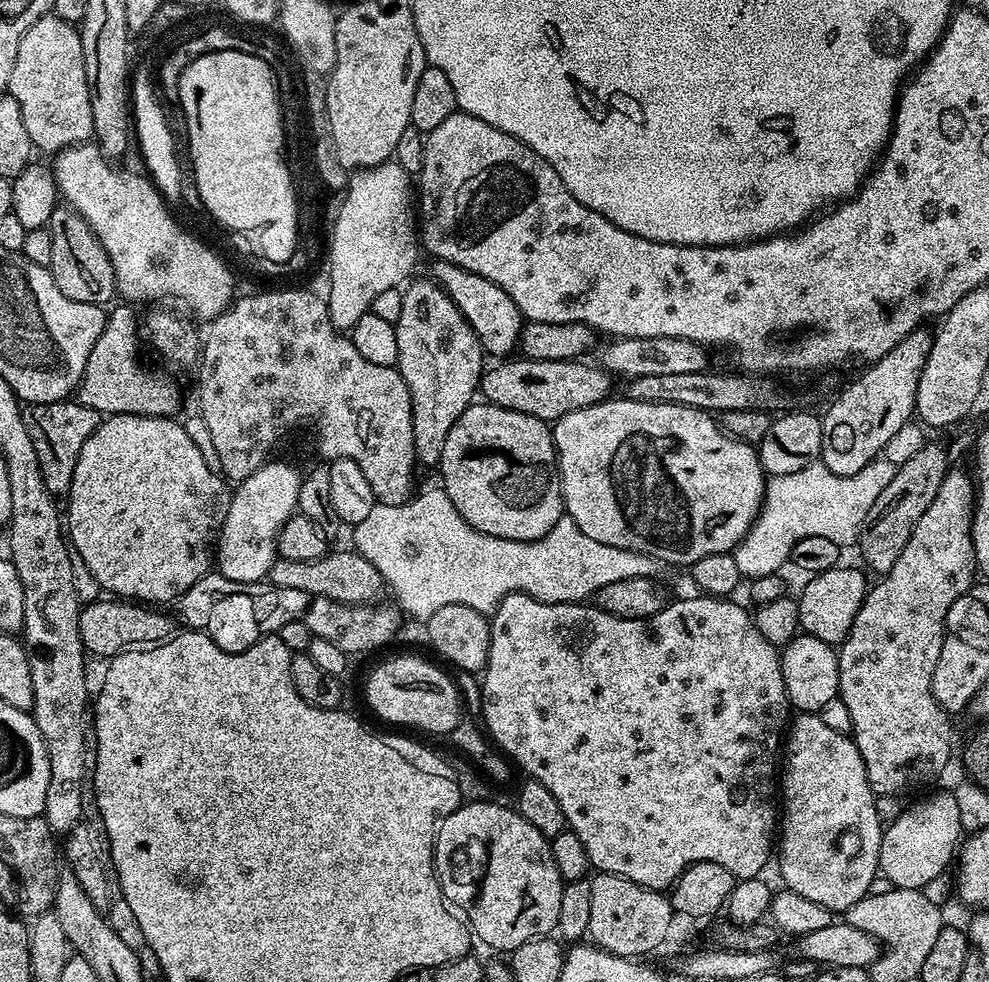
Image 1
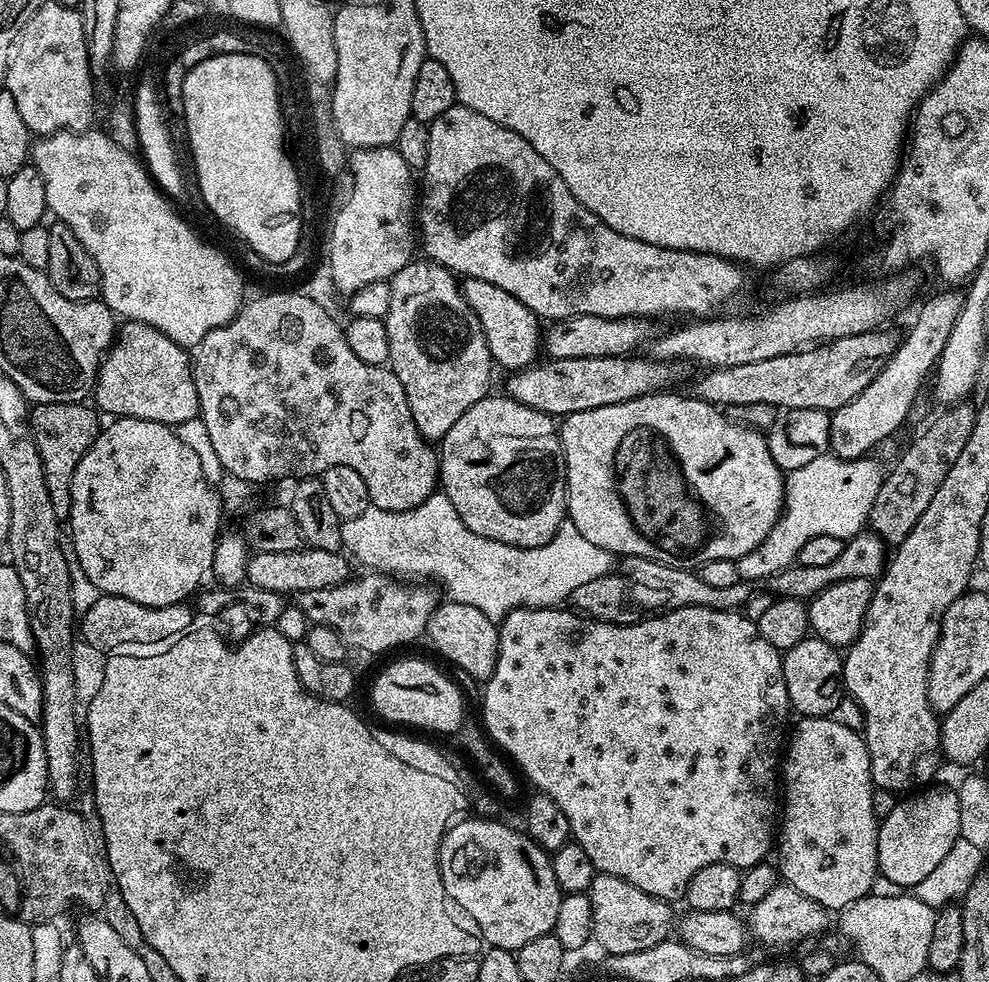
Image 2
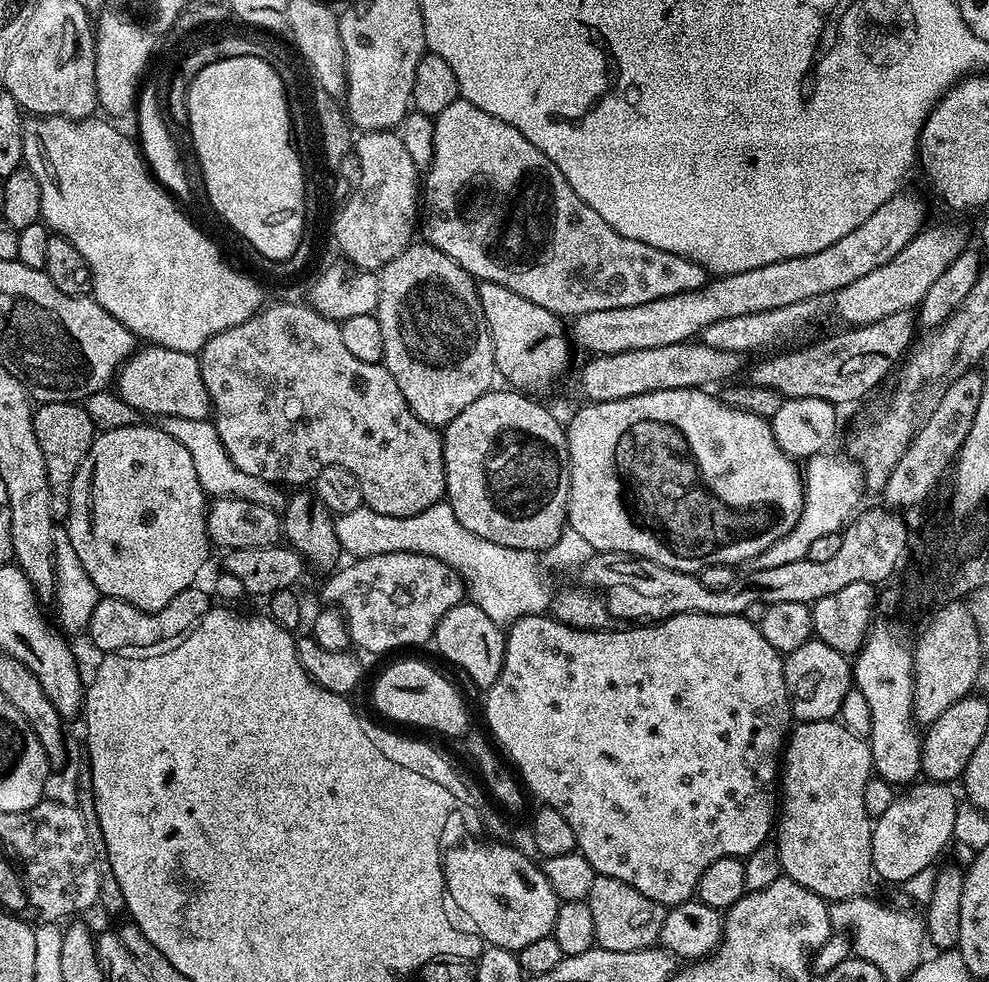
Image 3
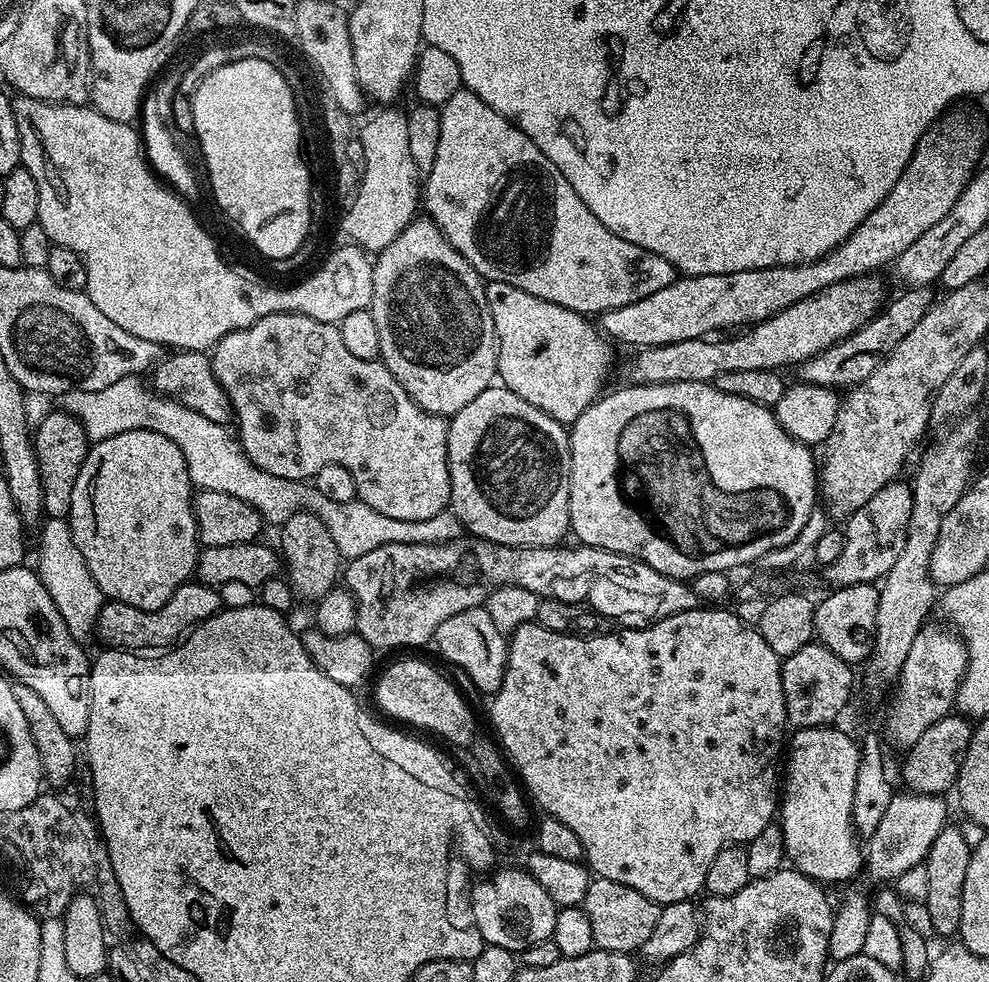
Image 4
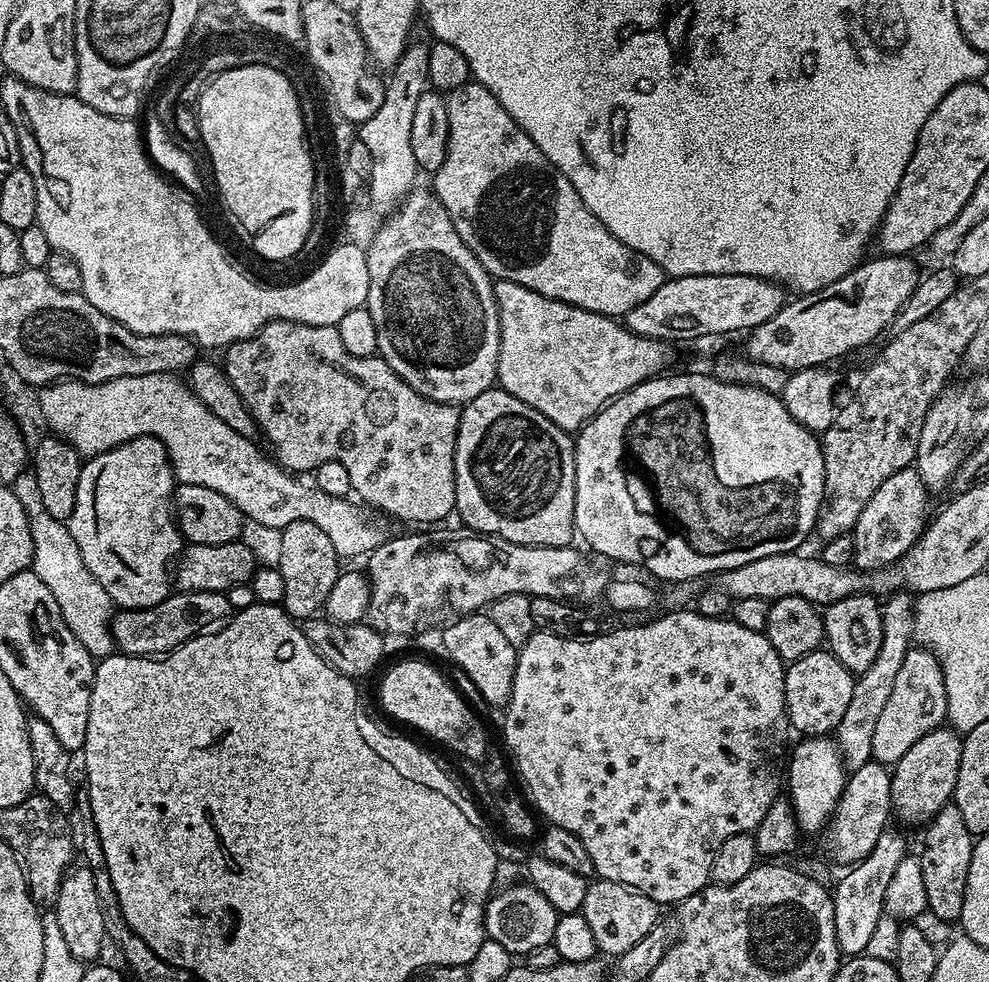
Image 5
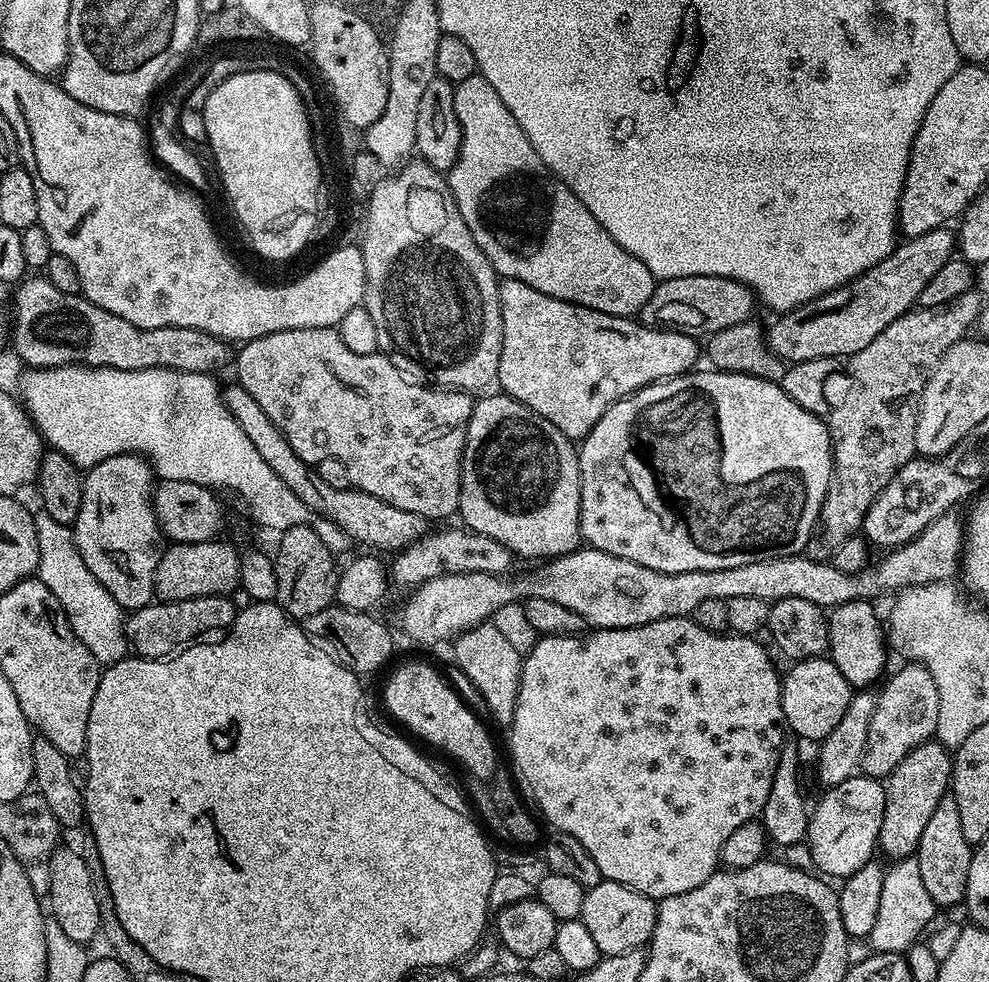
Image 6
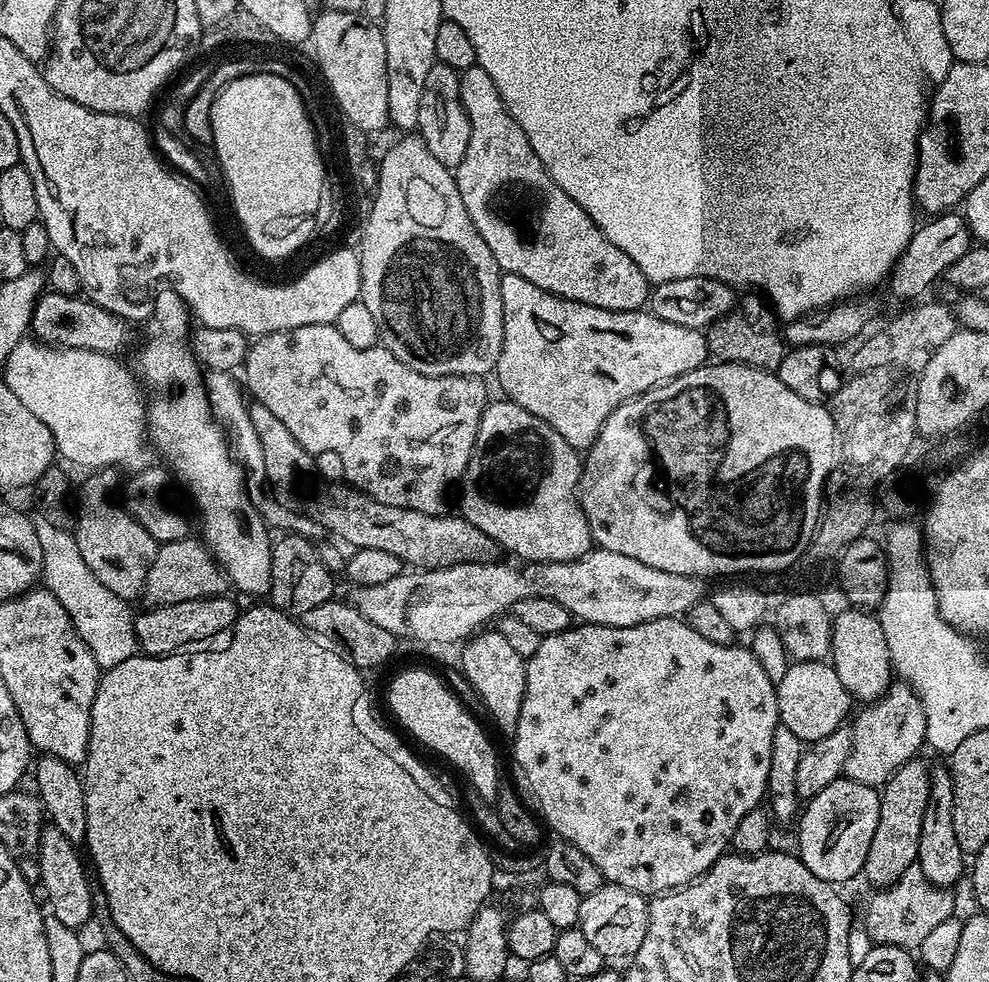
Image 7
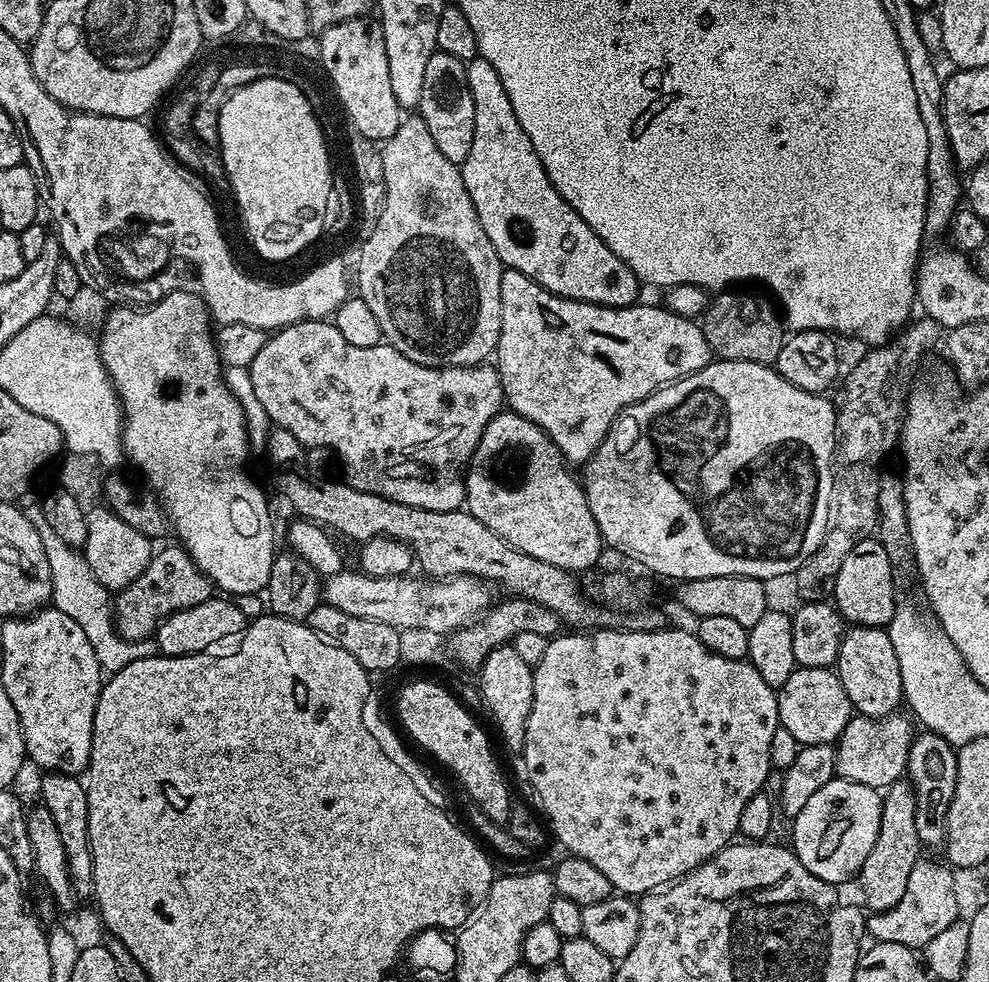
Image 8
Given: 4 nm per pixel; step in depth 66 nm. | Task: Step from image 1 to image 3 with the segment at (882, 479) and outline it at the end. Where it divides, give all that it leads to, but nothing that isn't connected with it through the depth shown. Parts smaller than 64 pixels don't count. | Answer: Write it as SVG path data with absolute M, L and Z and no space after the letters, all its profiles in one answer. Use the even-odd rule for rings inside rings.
M828 455L811 456L803 465L804 505L798 522L788 534L778 538L778 542L766 546L766 550L762 550L762 554L756 556L755 567L782 566L785 562L805 559L810 550L810 542L815 542L826 534L843 532L852 517L857 515L861 507L860 495L866 492L864 474L860 471L860 465L847 458L839 460L836 456Z

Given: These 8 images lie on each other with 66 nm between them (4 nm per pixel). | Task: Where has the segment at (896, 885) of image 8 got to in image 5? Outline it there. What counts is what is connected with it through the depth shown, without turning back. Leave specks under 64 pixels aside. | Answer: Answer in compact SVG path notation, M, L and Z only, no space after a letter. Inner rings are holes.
M941 726L930 730L930 734L922 734L906 754L891 769L892 774L892 812L900 820L908 824L920 824L932 819L942 810L956 794L956 783L958 782L958 766L962 766L962 746L964 741L961 733L948 726Z

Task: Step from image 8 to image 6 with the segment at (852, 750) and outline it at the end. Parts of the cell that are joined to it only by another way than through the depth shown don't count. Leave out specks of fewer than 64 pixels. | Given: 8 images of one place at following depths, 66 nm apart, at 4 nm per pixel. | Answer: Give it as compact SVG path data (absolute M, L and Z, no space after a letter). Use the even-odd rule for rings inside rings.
M908 662L903 666L905 668L898 669L892 677L889 675L883 681L884 689L879 689L874 718L870 718L866 750L860 763L863 775L887 778L894 770L894 766L898 766L898 762L902 762L902 758L910 754L910 750L914 750L919 744L929 743L935 737L938 726L938 690L934 686L934 678L930 678L930 670L926 670L920 664Z

